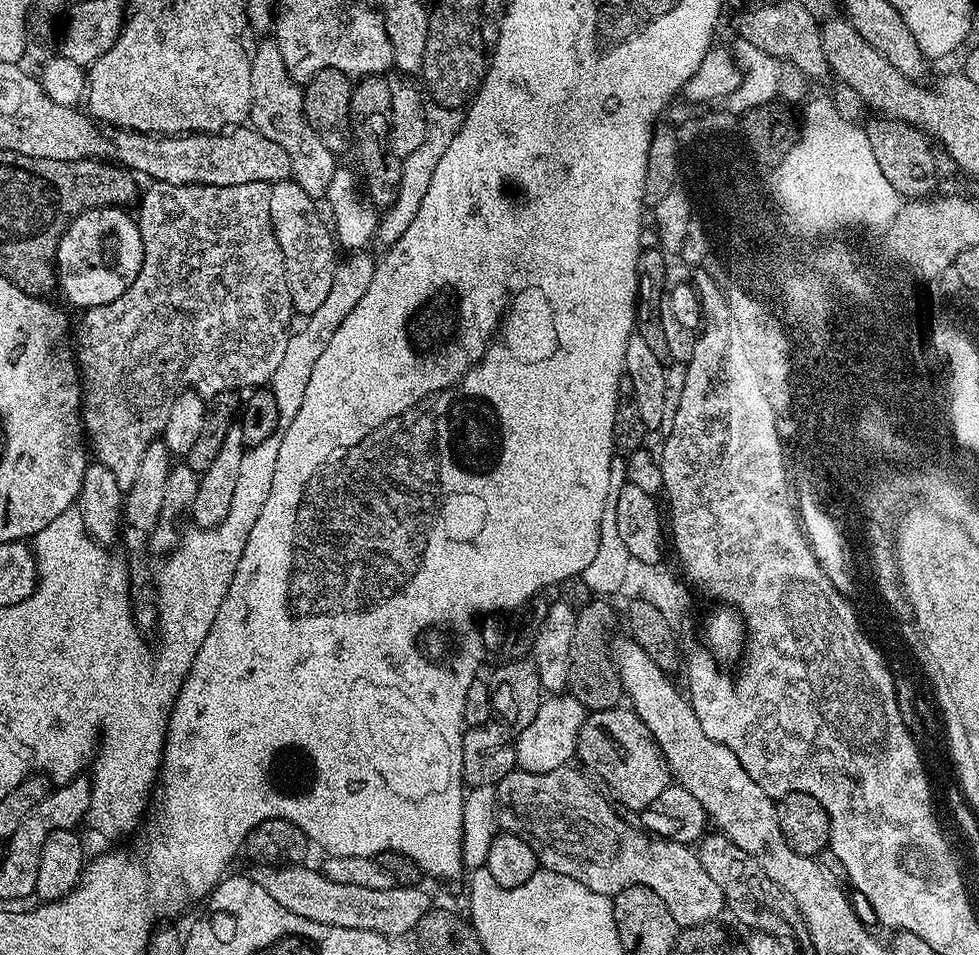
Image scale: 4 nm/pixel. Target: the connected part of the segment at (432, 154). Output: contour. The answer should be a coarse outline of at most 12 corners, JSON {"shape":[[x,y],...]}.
{"shape":[[435,102],[425,141],[406,157],[396,201],[379,217],[375,243],[406,234],[434,166],[454,142],[462,116]]}

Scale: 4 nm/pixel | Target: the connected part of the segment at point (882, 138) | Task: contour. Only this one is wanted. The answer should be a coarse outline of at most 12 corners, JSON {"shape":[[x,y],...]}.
{"shape":[[887,118],[863,125],[882,174],[907,198],[937,191],[934,144]]}

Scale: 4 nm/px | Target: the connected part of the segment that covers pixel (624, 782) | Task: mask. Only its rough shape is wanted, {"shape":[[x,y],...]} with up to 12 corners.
{"shape":[[631,707],[585,715],[575,759],[628,808],[674,777]]}

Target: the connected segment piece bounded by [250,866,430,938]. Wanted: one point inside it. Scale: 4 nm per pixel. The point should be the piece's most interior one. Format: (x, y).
(395, 911)

